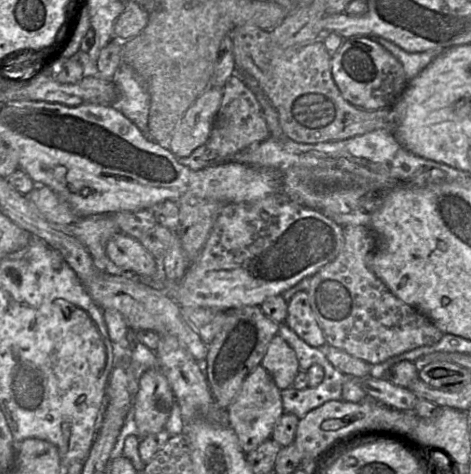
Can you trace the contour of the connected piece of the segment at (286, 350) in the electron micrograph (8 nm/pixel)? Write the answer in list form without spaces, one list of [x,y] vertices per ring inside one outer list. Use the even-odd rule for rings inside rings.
[[[279,334],[268,344],[260,366],[267,371],[280,391],[291,388],[300,372],[295,352]]]

